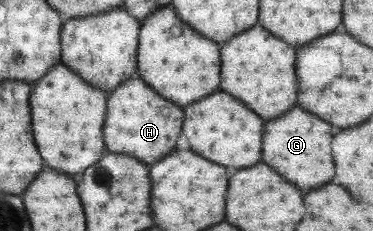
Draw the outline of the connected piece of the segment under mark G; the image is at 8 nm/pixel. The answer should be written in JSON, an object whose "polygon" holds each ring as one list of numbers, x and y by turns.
{"polygon":[[300,106,292,107,288,113,263,122,262,161,278,171,284,179,288,179,298,189,316,189,328,183,334,175,332,155,330,155,330,125,302,111]]}

